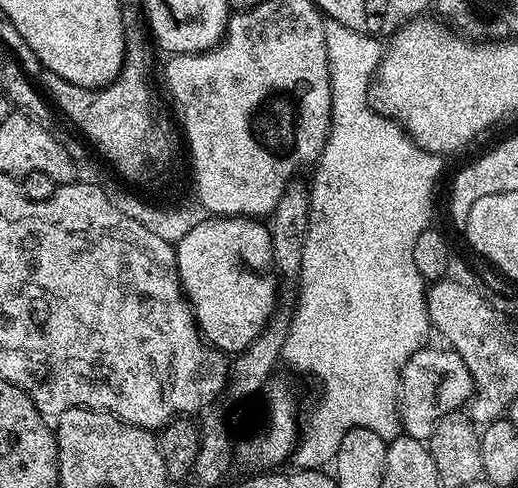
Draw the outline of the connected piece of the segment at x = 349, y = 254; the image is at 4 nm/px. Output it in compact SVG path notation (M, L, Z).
M324 18L323 24L325 25L325 53L329 57L329 81L331 82L331 128L327 134L327 143L323 146L323 152L319 154L318 163L314 164L313 172L315 176L309 179L309 190L311 193L311 208L309 209L309 233L305 233L305 253L301 253L301 269L299 270L299 277L297 280L297 288L299 287L299 304L293 307L293 314L291 316L291 328L289 329L289 337L285 341L283 346L283 357L282 362L288 363L295 371L300 371L301 374L311 374L313 378L319 382L319 400L315 403L315 408L311 411L311 416L306 416L305 426L302 428L299 436L298 443L295 444L295 453L293 456L293 463L296 468L299 469L323 469L328 465L334 464L335 454L337 449L341 445L341 437L345 437L345 433L349 429L373 429L373 433L377 433L377 437L386 439L388 441L399 438L401 434L401 428L399 426L399 374L403 371L405 361L409 361L409 357L413 357L413 353L417 353L420 347L424 346L428 342L427 334L432 334L433 328L431 326L431 318L427 316L427 292L425 290L425 280L421 273L414 267L413 259L413 245L417 242L417 237L421 236L423 230L429 227L432 222L431 219L431 202L435 199L435 182L439 179L439 174L443 171L444 160L440 156L436 155L434 151L426 151L423 147L418 147L415 144L415 140L404 131L400 123L395 122L393 119L388 119L386 115L380 115L371 105L370 93L371 93L371 80L375 77L375 70L379 68L379 62L383 59L383 53L385 50L384 44L380 42L376 36L366 35L365 33L357 33L353 29L349 29L345 25L341 25L337 21L332 19Z

